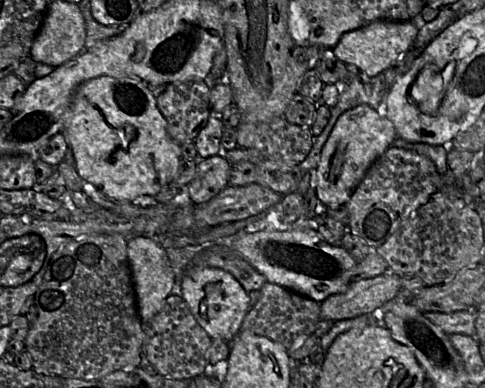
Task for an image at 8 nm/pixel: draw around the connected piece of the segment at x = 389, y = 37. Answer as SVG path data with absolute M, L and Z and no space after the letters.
M376 20L356 30L345 32L332 50L345 64L353 64L369 76L375 76L384 73L413 46L419 24L419 20Z

